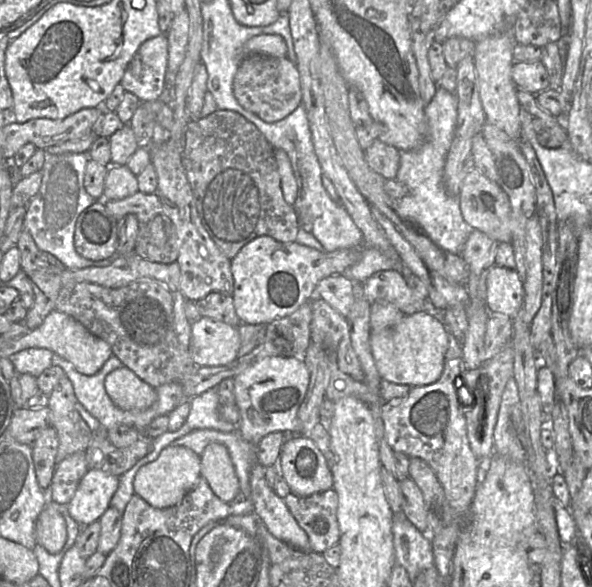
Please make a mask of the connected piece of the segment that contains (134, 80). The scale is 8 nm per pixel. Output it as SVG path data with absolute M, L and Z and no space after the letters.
M166 35L155 36L143 42L120 81L125 91L134 94L141 102L155 101L165 88L168 65Z

